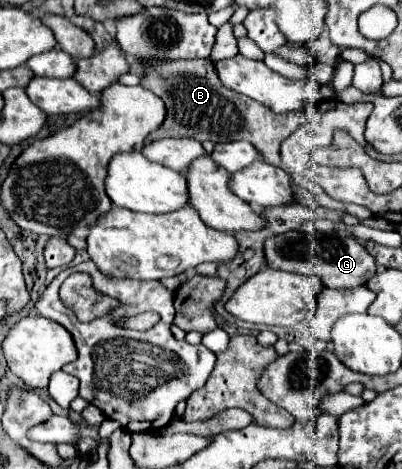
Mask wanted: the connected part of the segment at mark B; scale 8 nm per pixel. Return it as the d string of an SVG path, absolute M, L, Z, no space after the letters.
M189 59L189 61L171 61L171 63L151 63L145 65L143 71L143 87L153 91L157 97L165 101L167 107L167 119L159 131L151 133L147 141L157 141L163 137L189 137L197 141L233 141L233 139L247 139L253 143L261 157L281 167L279 159L279 143L287 139L297 127L301 127L307 121L305 111L289 111L289 113L273 113L263 103L257 103L253 99L247 99L245 95L239 95L227 87L223 87L215 75L215 69L209 59Z

